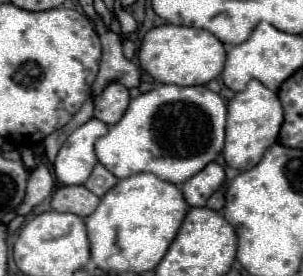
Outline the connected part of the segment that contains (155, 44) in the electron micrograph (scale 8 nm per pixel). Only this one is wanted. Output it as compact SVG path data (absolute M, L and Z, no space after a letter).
M162 24L146 32L138 50L140 68L144 72L148 72L154 80L176 86L208 84L212 78L220 76L224 68L224 58L226 58L224 44L216 36L212 36L206 30L174 26L174 24Z

